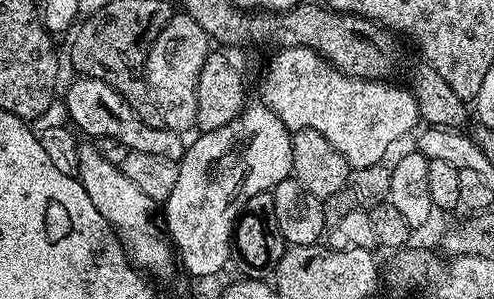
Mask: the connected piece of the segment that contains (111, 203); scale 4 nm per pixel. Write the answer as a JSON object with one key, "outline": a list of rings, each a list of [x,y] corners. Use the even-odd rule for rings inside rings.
{"outline":[[[93,143],[79,144],[76,152],[78,155],[76,176],[81,181],[84,191],[88,191],[92,207],[96,207],[96,211],[100,211],[104,219],[108,219],[131,265],[147,274],[155,273],[158,277],[168,276],[174,269],[174,261],[176,265],[176,249],[171,242],[171,246],[166,242],[161,227],[154,222],[156,202],[148,195],[144,195],[144,191],[140,191],[140,187],[136,187],[136,183],[132,183],[132,179],[124,175],[121,167],[108,163],[108,159],[104,159],[100,151],[96,151]]]}

